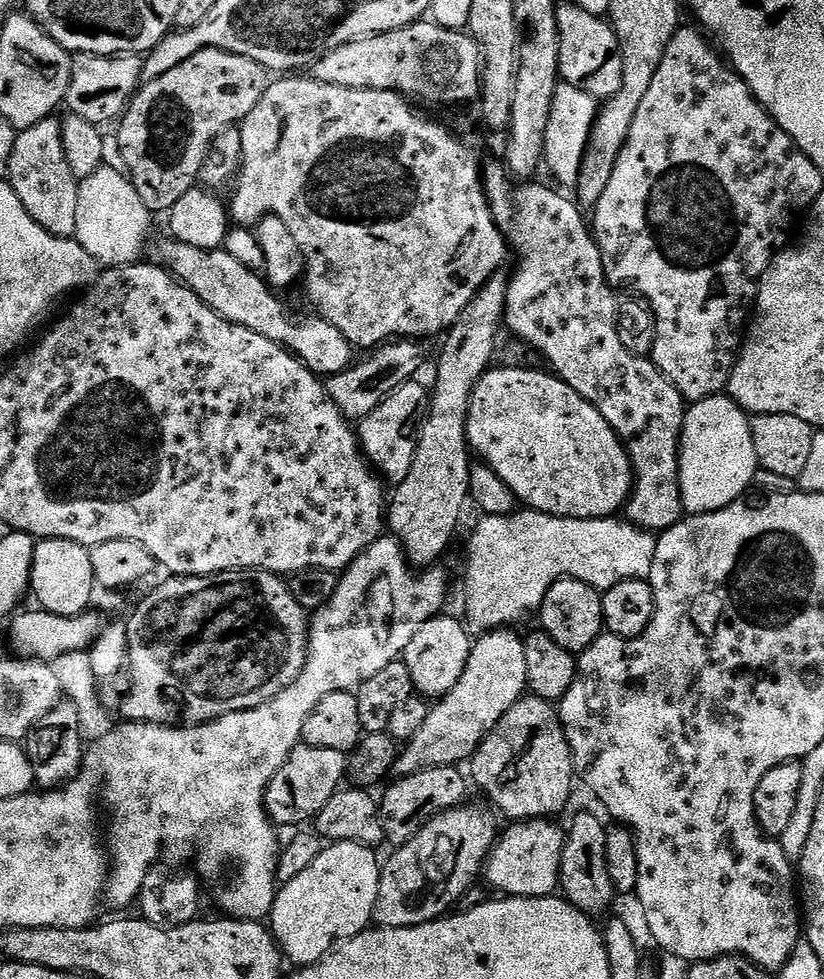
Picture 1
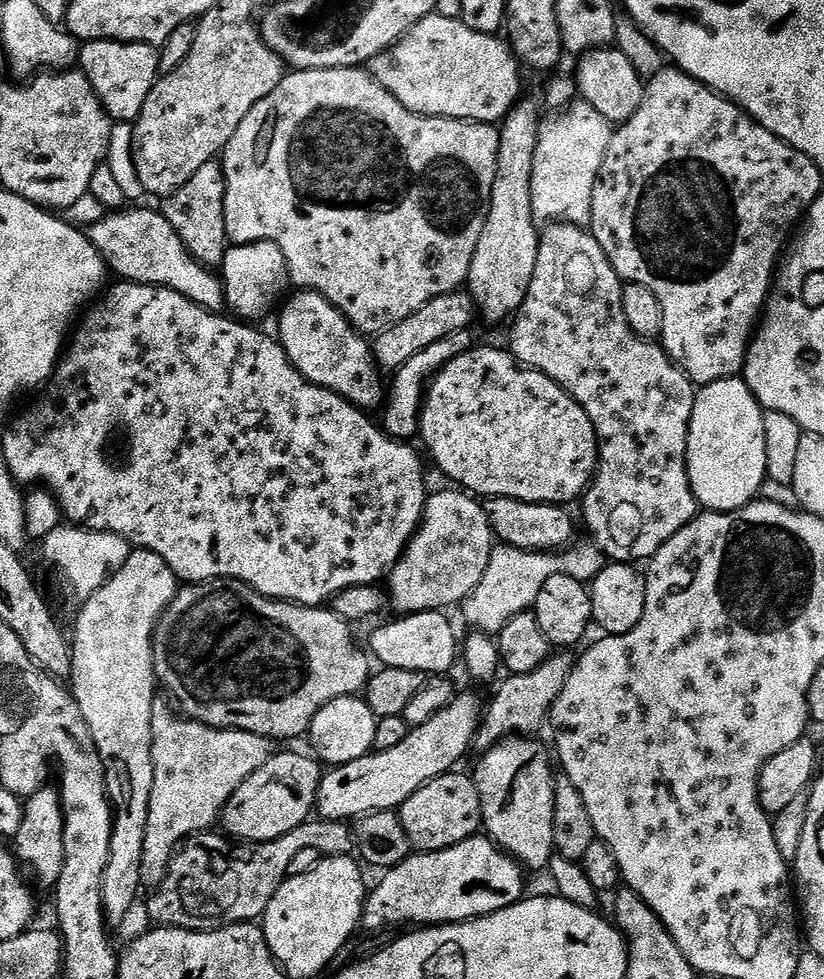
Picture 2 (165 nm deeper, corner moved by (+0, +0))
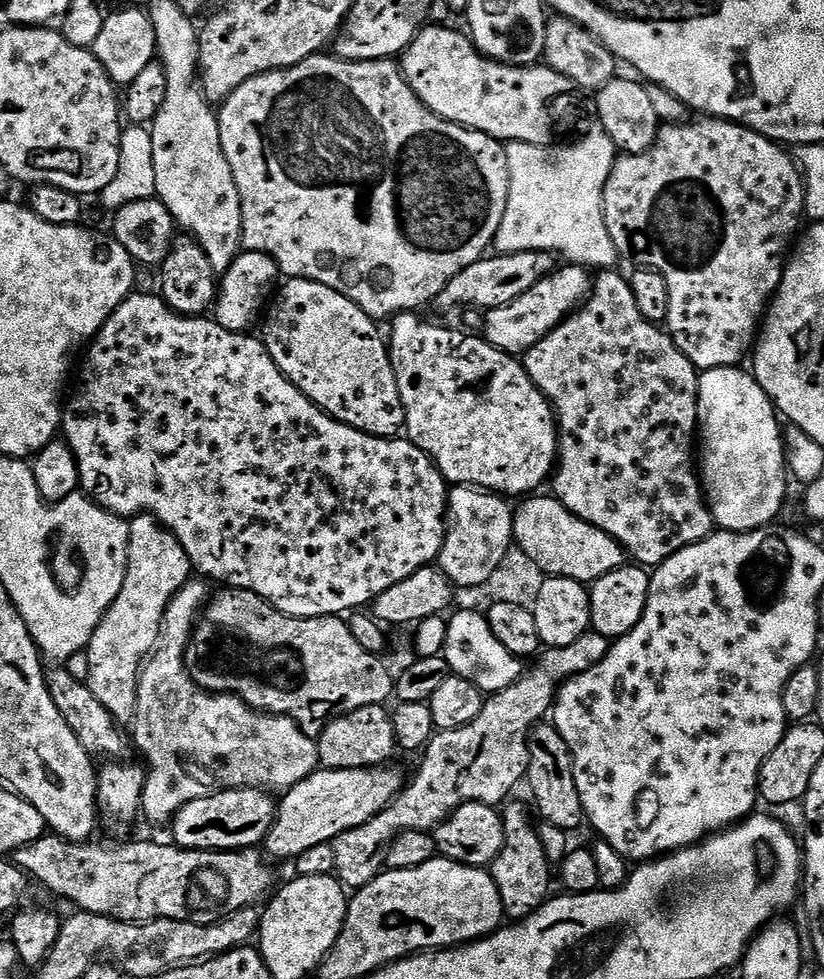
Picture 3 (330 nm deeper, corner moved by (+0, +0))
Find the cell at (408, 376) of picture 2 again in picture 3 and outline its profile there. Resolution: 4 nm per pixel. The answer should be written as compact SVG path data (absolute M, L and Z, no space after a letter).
M560 266L551 272L534 290L526 290L522 298L514 298L506 306L487 309L482 316L482 336L490 346L502 350L508 356L523 357L550 330L554 330L568 316L572 315L590 295L590 276L579 266Z

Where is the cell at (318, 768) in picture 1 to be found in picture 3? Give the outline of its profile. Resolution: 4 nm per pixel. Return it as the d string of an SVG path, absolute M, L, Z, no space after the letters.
M232 788L230 791L216 792L212 796L195 799L187 803L182 810L176 812L176 816L170 825L173 843L184 849L204 849L207 852L236 851L242 848L259 847L265 837L268 836L270 826L276 816L277 803L272 800L269 793L258 788Z

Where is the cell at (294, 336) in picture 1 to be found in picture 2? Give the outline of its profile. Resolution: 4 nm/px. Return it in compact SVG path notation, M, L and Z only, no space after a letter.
M132 206L101 217L98 223L85 227L88 241L95 246L105 263L129 284L153 284L155 288L169 288L217 314L225 311L224 281L188 253L182 238L166 222L163 211Z

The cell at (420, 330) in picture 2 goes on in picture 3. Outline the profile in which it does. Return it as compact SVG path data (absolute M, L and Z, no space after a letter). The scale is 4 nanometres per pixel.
M550 252L492 254L466 266L462 274L454 274L454 278L450 278L448 285L437 294L434 304L440 308L460 307L460 310L487 310L506 306L514 302L514 298L522 298L526 290L534 290L534 286L555 272L557 267L557 257Z

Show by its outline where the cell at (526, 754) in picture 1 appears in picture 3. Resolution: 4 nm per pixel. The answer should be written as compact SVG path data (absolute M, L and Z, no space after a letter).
M509 803L502 812L504 849L500 851L498 859L490 865L490 871L502 898L505 917L509 921L519 922L538 911L544 901L549 899L548 887L554 884L554 868L548 863L546 850L542 850L537 825L532 825L533 813L528 813L520 804L511 804Z

